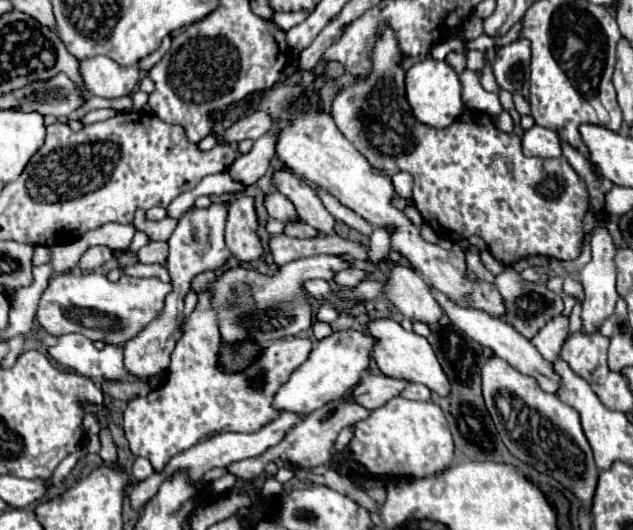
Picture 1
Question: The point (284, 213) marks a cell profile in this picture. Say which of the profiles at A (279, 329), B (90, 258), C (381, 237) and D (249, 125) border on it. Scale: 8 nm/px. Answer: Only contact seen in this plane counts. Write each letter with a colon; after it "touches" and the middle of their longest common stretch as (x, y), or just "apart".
A: apart
B: apart
C: apart
D: apart

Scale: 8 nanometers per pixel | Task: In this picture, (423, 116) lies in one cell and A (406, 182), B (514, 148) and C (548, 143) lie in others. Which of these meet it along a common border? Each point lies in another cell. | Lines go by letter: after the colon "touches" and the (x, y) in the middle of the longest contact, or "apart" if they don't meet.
A: apart
B: touches (416, 117)
C: apart

